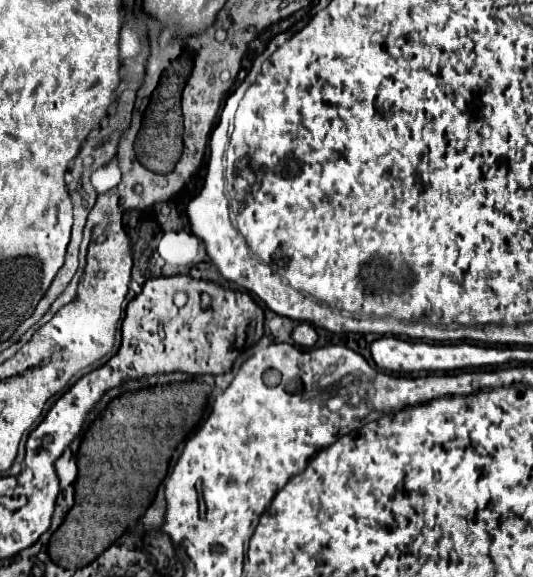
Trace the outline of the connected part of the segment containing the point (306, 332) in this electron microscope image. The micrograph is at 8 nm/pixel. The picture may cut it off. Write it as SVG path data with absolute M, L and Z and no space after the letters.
M299 324L295 330L293 330L293 341L296 345L311 348L315 346L317 342L317 330L311 326L311 324Z

